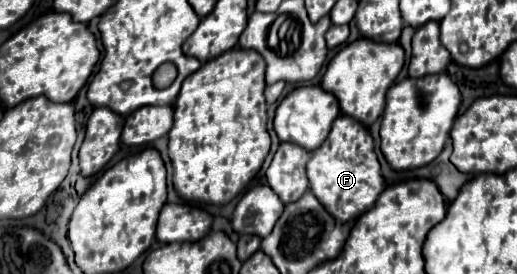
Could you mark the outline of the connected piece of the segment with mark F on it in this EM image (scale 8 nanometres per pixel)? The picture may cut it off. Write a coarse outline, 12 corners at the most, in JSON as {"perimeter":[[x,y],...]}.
{"perimeter":[[345,114],[307,162],[311,192],[341,222],[383,192],[373,138]]}

